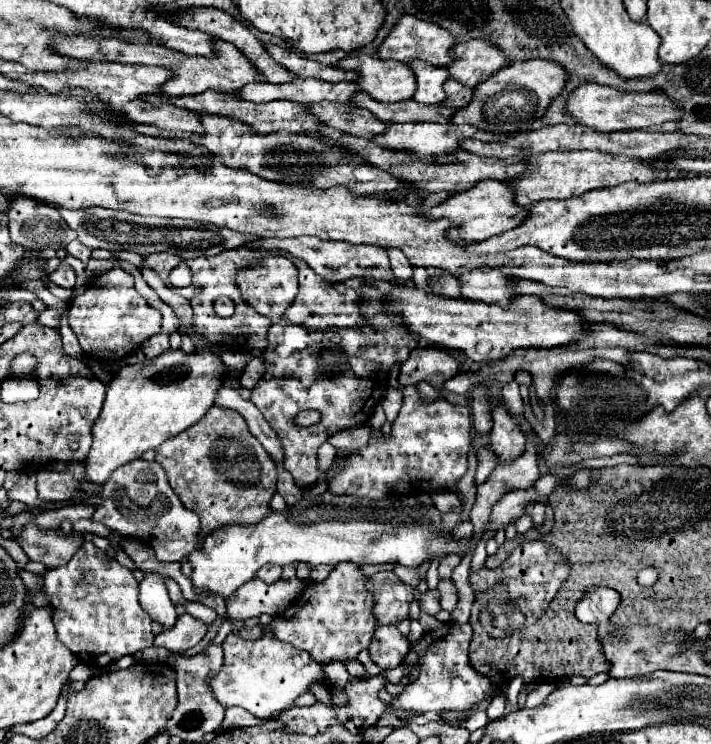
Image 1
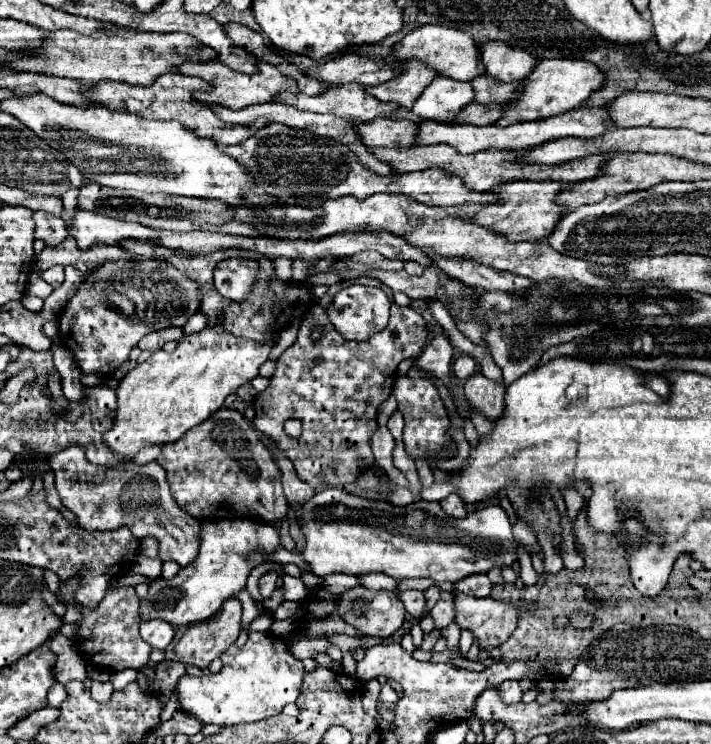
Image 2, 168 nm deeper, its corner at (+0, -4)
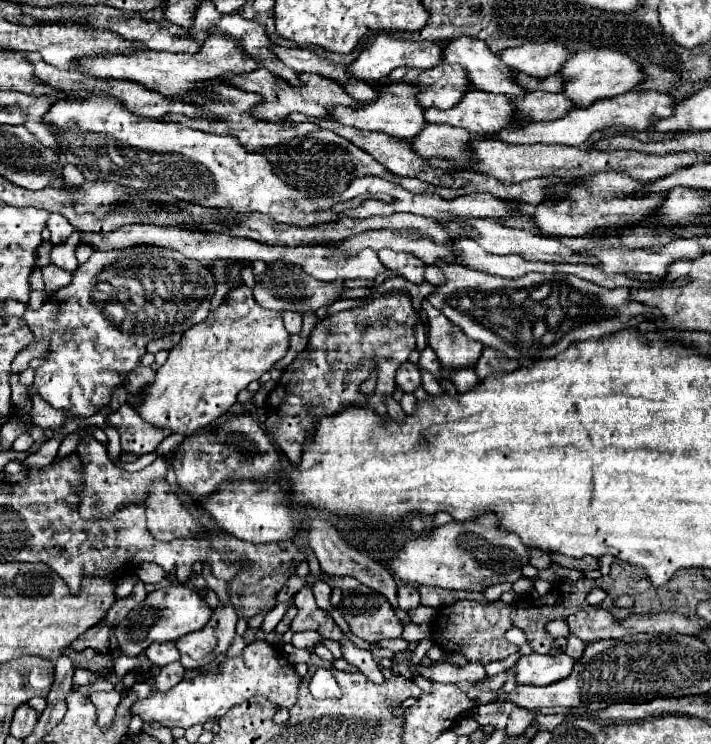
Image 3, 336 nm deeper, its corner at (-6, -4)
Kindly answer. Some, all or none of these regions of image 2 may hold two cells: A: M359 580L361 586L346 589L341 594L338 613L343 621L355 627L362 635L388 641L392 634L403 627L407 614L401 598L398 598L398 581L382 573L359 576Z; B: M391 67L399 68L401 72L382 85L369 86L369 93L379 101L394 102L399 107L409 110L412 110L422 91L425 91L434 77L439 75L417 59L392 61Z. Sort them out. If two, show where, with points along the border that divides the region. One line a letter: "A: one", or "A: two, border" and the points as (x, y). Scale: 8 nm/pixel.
A: two, border (361, 586), (373, 589), (396, 590)
B: one

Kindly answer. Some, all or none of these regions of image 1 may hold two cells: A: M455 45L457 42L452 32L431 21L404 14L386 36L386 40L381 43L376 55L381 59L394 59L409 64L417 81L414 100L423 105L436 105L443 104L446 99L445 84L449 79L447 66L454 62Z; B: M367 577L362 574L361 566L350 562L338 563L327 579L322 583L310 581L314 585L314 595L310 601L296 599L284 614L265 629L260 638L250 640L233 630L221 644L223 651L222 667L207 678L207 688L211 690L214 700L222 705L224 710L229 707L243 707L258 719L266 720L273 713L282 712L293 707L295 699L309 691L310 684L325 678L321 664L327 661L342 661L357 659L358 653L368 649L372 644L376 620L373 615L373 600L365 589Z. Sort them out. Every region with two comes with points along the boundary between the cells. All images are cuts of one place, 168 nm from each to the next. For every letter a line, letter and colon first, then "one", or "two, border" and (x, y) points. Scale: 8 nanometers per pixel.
A: two, border (408, 63), (412, 59), (420, 59), (425, 60), (429, 64), (446, 68)
B: two, border (269, 626), (279, 640), (284, 640), (296, 648), (309, 653), (320, 664)

